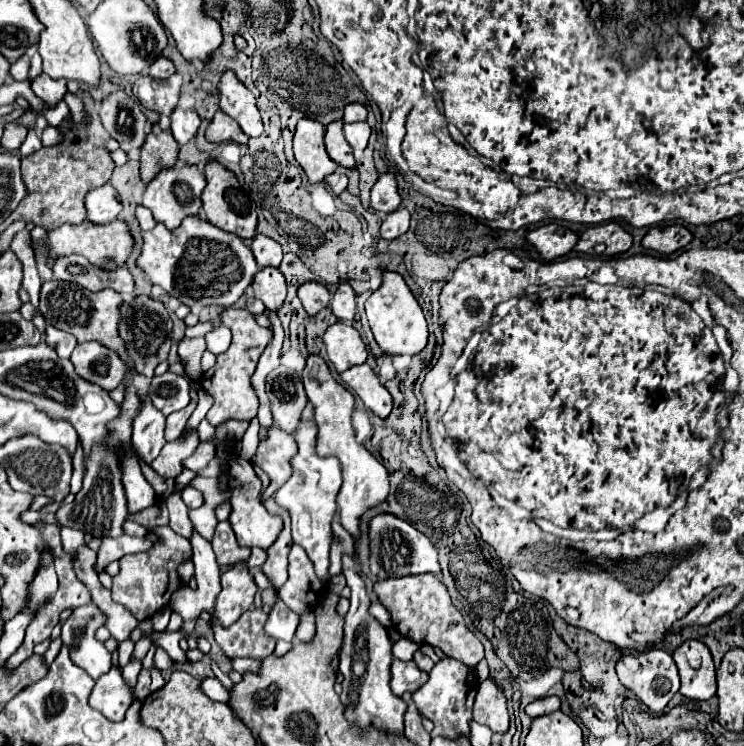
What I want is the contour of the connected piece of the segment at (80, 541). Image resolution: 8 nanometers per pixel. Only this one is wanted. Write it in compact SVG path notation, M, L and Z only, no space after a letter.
M63 527L60 530L63 549L70 555L75 556L77 549L85 544L84 533L81 530Z

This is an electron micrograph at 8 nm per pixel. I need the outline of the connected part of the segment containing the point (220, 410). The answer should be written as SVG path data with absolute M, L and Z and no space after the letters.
M235 307L225 309L221 313L221 323L227 325L233 333L231 347L223 355L217 355L217 363L207 373L201 375L203 389L215 399L213 407L207 413L207 421L215 427L219 427L221 423L225 423L229 419L243 421L243 419L253 419L257 415L259 399L257 399L255 389L251 385L251 377L257 369L257 361L259 361L261 353L265 351L265 347L273 339L273 331L257 325L255 317L247 309L235 309Z

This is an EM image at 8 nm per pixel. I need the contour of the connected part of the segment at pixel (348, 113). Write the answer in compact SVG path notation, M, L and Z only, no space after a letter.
M351 103L345 107L343 121L345 123L355 123L355 121L365 121L367 119L367 109L361 103Z

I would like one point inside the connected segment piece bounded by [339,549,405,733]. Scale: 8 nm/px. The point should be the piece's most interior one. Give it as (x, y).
(366, 657)

